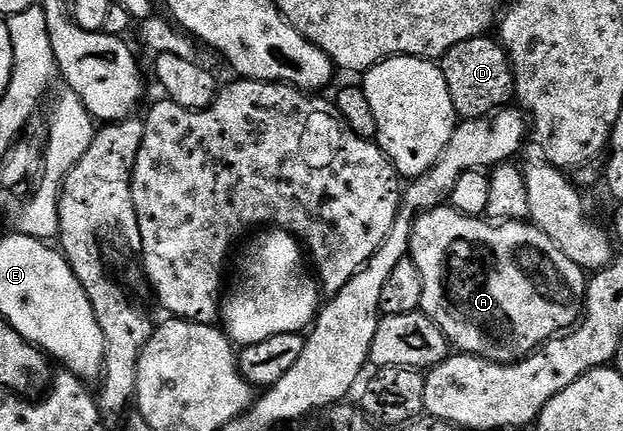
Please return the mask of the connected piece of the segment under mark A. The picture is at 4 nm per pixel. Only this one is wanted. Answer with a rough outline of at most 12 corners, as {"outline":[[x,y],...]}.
{"outline":[[414,220],[420,308],[518,363],[584,311],[587,272],[529,221]]}

